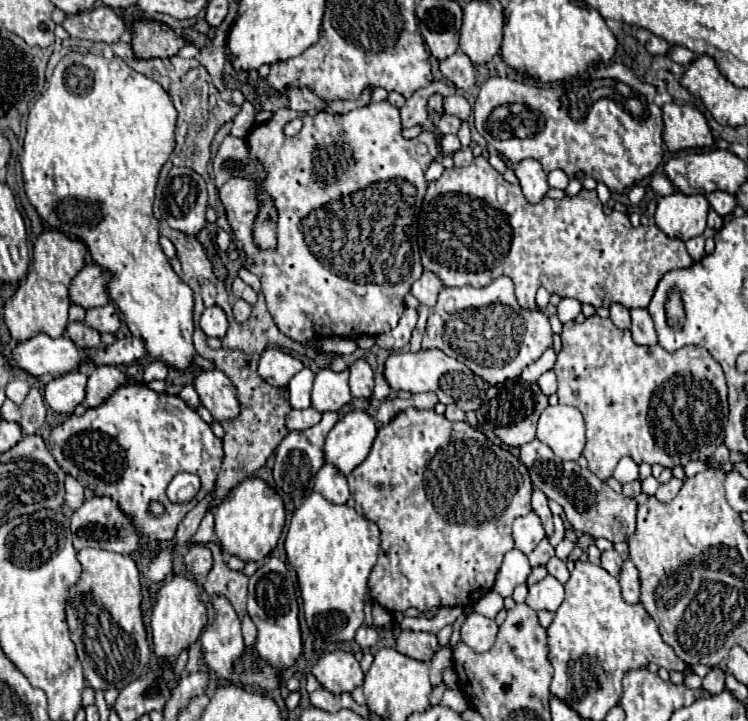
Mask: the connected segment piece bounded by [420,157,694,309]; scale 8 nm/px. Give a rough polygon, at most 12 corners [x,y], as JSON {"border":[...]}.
{"border":[[484,157],[420,211],[446,287],[506,275],[592,307],[648,307],[682,239],[604,215],[596,191],[532,205]]}

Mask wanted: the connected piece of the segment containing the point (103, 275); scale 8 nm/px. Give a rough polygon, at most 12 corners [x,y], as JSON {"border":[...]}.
{"border":[[86,265],[70,285],[72,303],[86,309],[110,301],[112,275]]}

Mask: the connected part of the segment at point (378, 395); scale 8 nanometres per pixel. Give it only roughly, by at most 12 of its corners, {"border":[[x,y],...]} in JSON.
{"border":[[375,373],[373,398],[384,401],[392,393],[384,375]]}

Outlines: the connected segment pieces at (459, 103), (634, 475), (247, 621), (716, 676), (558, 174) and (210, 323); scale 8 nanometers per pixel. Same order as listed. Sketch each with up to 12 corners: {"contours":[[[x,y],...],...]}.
{"contours":[[[460,95],[446,97],[444,113],[468,119],[470,103]],[[630,457],[620,459],[614,479],[638,481],[638,465]],[[248,615],[241,621],[245,645],[253,648],[257,628]],[[710,667],[702,679],[708,693],[724,689],[726,673],[720,667]],[[560,169],[548,174],[550,188],[565,190],[569,177]],[[218,305],[202,313],[200,327],[208,337],[228,329],[226,313]]]}

